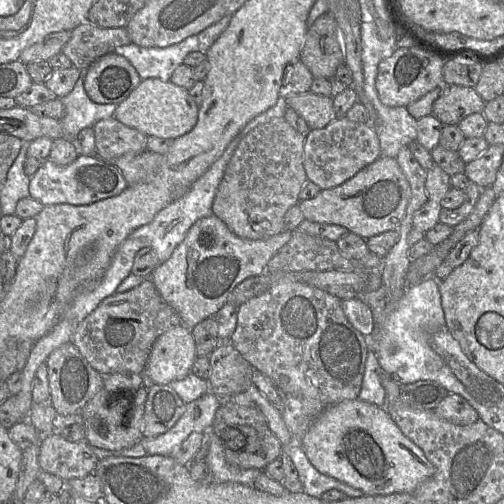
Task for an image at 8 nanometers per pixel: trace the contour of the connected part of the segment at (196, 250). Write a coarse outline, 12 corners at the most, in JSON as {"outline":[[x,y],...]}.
{"outline":[[197,220],[150,275],[190,330],[291,238]]}

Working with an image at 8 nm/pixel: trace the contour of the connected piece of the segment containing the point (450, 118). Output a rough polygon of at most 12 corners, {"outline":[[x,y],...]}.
{"outline":[[442,85],[432,115],[444,126],[482,113],[474,88]]}

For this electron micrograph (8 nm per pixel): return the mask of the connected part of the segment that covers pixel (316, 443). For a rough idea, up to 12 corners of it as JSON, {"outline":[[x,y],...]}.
{"outline":[[328,406],[301,445],[364,495],[413,493],[435,472],[385,407]]}

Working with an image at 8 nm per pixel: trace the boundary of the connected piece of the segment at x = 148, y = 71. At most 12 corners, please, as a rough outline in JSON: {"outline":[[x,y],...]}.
{"outline":[[193,35],[164,48],[130,43],[124,56],[142,80],[167,82],[185,57],[198,50]]}

